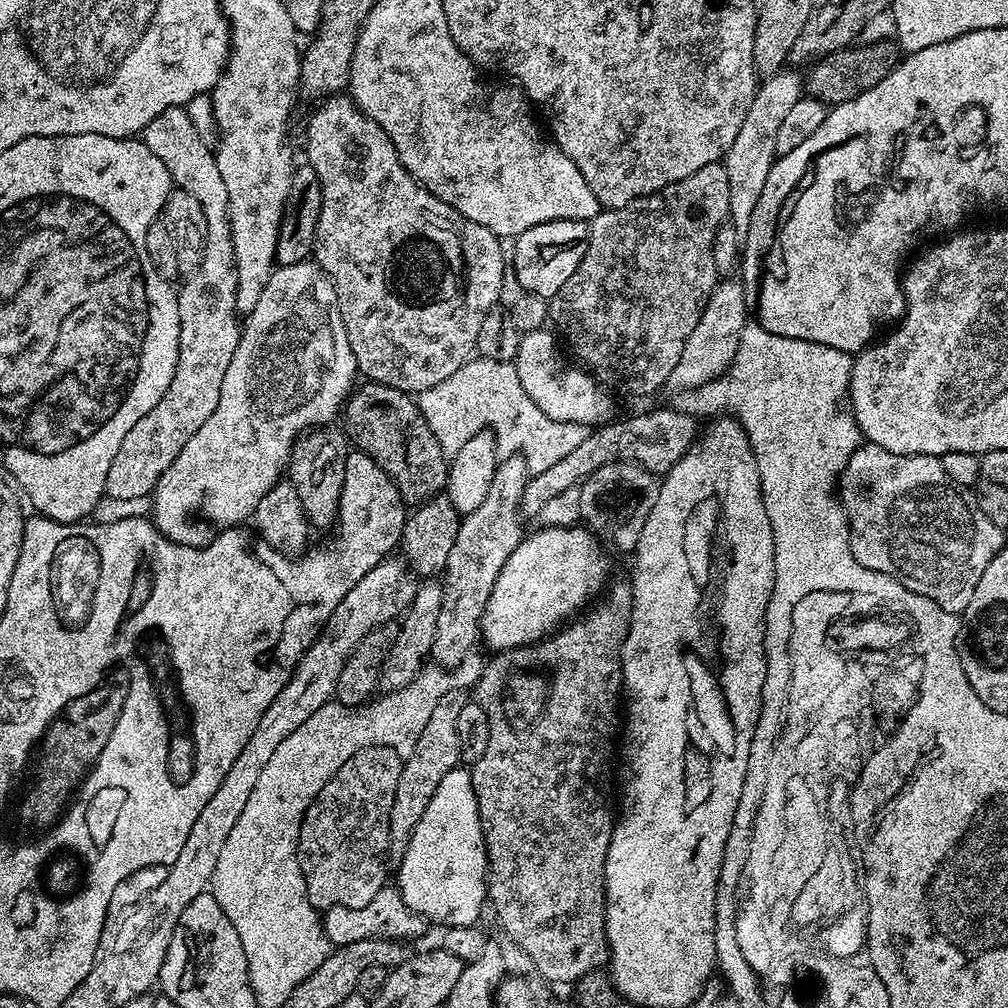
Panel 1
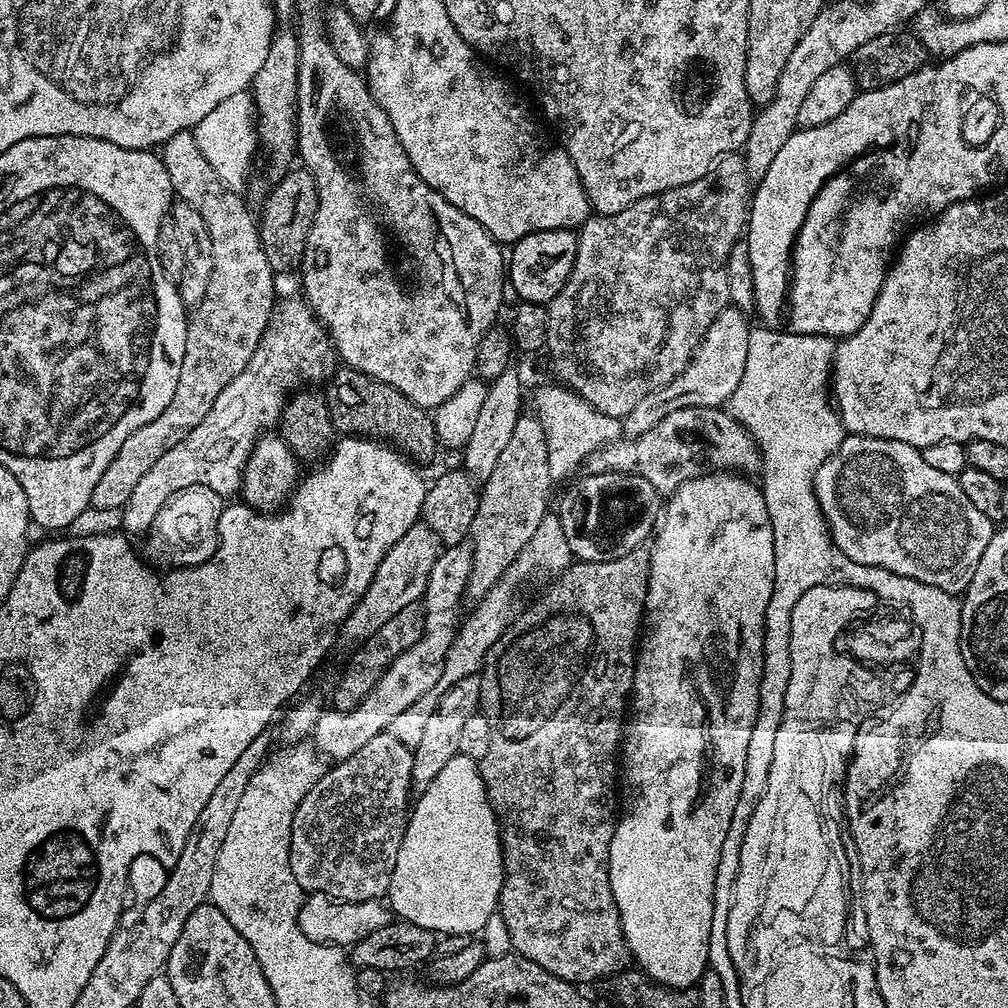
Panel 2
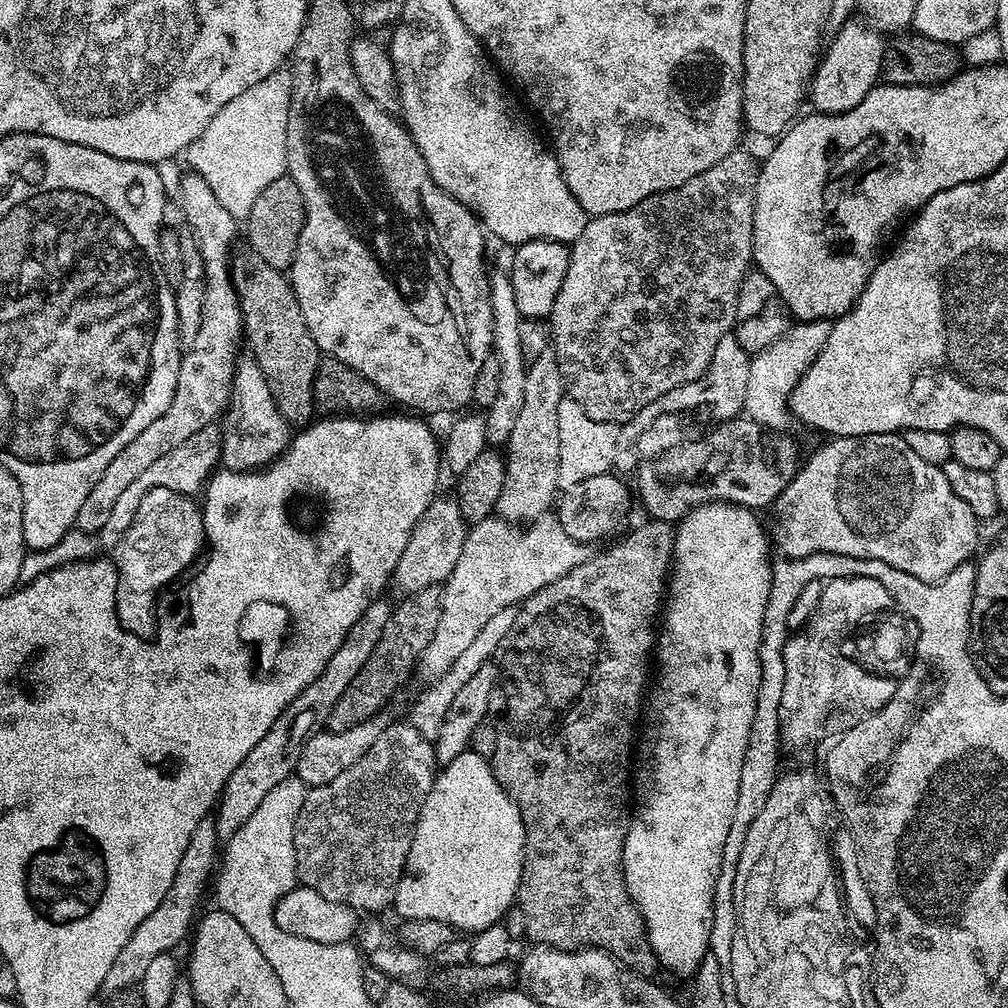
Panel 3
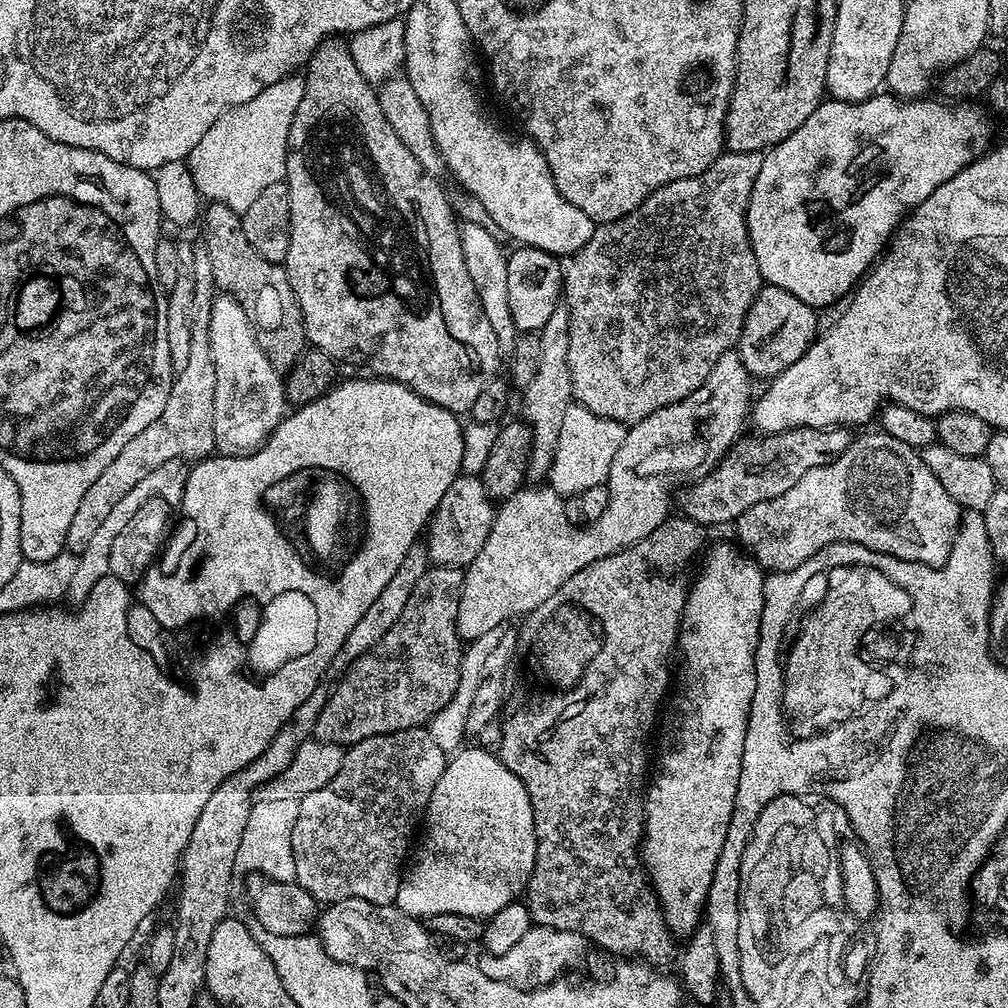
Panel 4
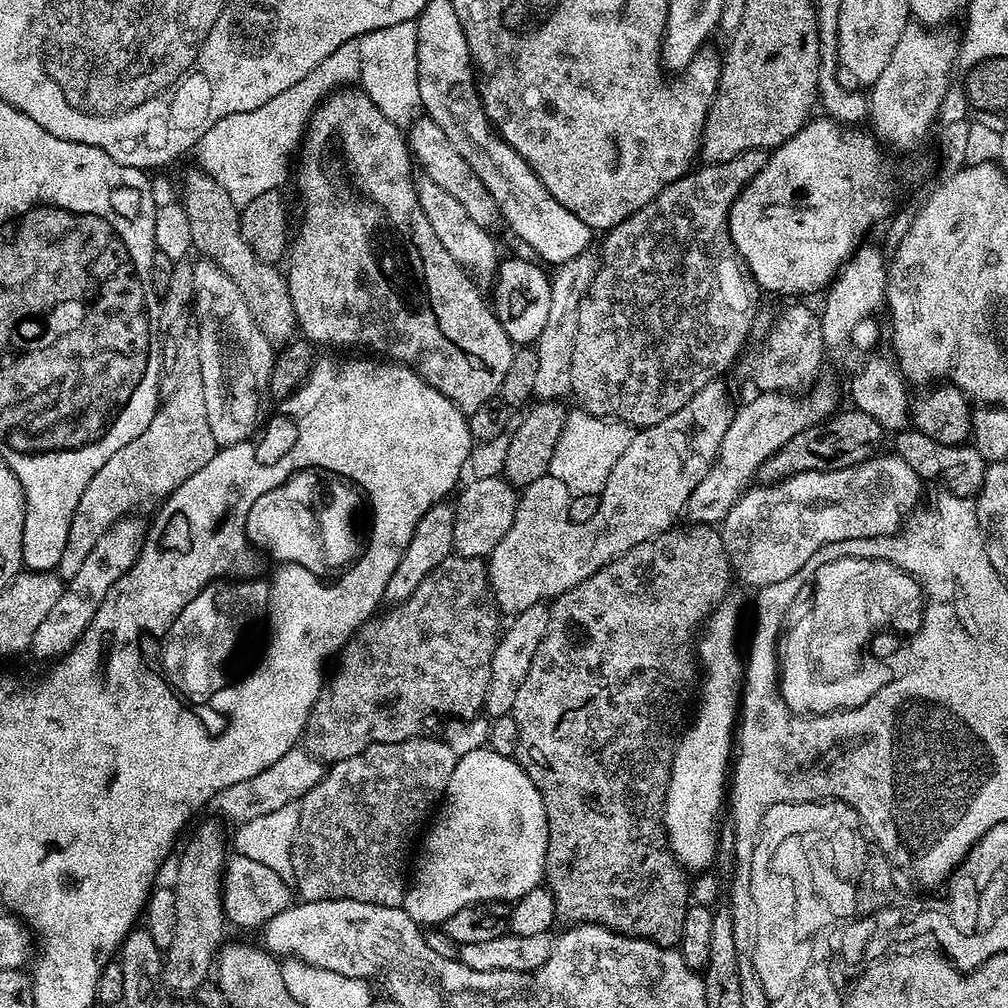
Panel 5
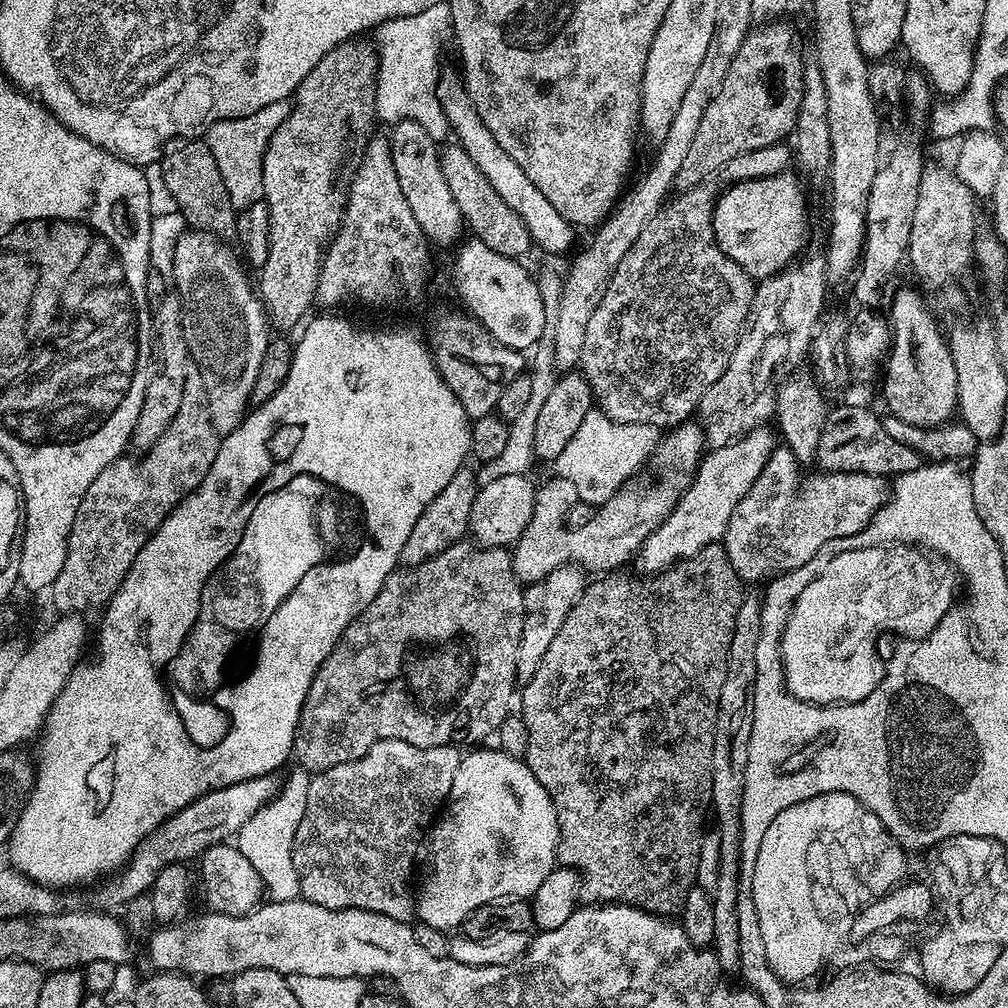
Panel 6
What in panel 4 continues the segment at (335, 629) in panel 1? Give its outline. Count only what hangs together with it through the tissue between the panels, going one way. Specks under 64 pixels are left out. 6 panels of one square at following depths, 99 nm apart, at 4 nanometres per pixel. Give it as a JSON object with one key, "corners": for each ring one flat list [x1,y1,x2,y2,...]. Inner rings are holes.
{"corners":[[456,476,454,482,450,482,450,490,442,494,442,502,438,502,431,520,426,525,429,561,442,568,467,568,474,562,474,558,478,558,478,550,486,546,486,538,490,534,496,510,497,505,489,496,488,487,480,476]]}

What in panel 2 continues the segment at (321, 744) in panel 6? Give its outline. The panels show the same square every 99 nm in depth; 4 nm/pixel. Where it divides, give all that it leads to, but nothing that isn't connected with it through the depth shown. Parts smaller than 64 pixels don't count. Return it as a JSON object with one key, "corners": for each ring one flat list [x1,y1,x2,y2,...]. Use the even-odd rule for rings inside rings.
{"corners":[[411,606,394,614,388,622,379,627,372,637,355,649,357,652,349,658,348,665,345,666,344,673,341,674,340,681,337,682,336,689,332,692,331,707,337,712,354,710,354,706,358,706,358,702,362,702,362,698,366,698,366,694,374,690,378,678,382,678,390,662,394,662,398,654,402,654,412,646,423,632,424,617,419,607]]}

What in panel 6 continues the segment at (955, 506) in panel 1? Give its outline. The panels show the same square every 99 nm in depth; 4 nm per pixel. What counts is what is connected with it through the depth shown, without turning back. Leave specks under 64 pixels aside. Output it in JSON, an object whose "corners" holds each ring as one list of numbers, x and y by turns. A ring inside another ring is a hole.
{"corners":[[778,446,770,454,762,474,750,486,750,490,738,502,734,514,730,514,730,522,726,526,726,534,722,541,724,552,728,555,730,566,740,575,741,580,767,581,777,570,789,572,802,566,826,542,834,538,846,538,863,530,870,518,887,504,890,495,890,484,883,476,871,476,861,472,829,472,820,476,808,476,800,484,802,465,786,446]]}

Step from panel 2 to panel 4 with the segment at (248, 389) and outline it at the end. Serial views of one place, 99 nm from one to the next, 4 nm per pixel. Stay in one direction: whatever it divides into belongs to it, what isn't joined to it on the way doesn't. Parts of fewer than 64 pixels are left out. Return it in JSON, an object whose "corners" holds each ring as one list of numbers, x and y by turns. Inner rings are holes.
{"corners":[[171,460,162,466,158,466,158,470,150,470,150,474,146,474,146,478,142,478,142,482,138,482,138,486,134,486,134,490,130,490,130,494,125,494,120,501,114,506,114,510,110,510,110,515,102,521,102,526,98,526,98,530,94,533,94,538,90,538,86,550,82,550,78,555,78,574,74,574,74,579,68,587,67,599,73,600,73,605,79,606,84,603,85,598,90,594,90,590,94,590,94,586,99,580,109,575,110,569,113,567,110,562,110,548,114,538,118,537,122,528,138,513,140,506,145,506,146,502,151,499,162,499,165,503,176,506,185,499,184,487,186,486,186,478,188,477,188,468,185,461]]}

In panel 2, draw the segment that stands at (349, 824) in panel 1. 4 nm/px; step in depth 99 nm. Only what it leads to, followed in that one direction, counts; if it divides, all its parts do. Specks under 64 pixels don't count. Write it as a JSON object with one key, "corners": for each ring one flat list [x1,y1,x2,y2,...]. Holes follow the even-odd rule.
{"corners":[[391,731,379,732,358,750,358,754,350,754,350,758,333,763,314,790,302,798,290,834,290,870,305,893,321,892,333,900,350,902,387,897,390,874,394,874,398,846,402,846,410,815,412,753,413,749,398,742]]}

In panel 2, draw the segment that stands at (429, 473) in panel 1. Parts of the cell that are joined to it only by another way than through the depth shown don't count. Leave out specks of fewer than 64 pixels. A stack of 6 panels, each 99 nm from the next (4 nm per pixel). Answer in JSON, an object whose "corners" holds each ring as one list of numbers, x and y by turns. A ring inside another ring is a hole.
{"corners":[[347,366,337,367,328,377,322,395,330,414,330,422,337,433,379,440,413,462,421,462,438,448,433,417,425,409,410,402,406,394,394,390,394,386,386,382,375,380,373,376]]}

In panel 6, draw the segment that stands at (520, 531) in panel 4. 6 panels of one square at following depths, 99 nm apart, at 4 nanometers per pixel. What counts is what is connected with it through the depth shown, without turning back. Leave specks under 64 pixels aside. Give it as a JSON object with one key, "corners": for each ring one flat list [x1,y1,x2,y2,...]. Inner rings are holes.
{"corners":[[685,422,677,424,676,427,669,427,667,431,661,435,660,440,656,444,654,453,654,464,656,460,656,468,660,472,676,472,676,477,664,476,657,484,648,484,645,488,632,488,633,486,625,486,620,491,608,499,604,504,599,505,593,511,590,522,586,522,586,526,571,529,566,521,568,518,568,505,570,503,570,489,566,478,560,475,553,475,553,480,548,480,543,485,537,487,536,497,534,498,534,514,530,518,530,522,526,526,526,530,519,536,511,549,512,553,512,569,516,575,516,579,521,585,528,584,539,585,544,581,550,573,558,570,564,564,575,564,592,574,612,574,620,568,628,559,635,557,639,553,640,547,646,542,646,538,650,538,650,534,654,534,654,530,658,530,658,526,662,526,662,522,674,510,678,493,686,491,695,476,697,468,700,466,702,457,706,452,706,433,699,423]]}

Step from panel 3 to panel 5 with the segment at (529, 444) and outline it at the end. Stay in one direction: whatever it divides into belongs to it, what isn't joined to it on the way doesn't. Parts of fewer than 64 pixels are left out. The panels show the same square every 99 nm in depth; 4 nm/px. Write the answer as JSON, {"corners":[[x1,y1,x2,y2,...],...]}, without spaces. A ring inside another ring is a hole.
{"corners":[[589,250,578,254,578,258,570,258,570,262,559,265,551,273,552,289,550,290,550,314,546,314,546,326,542,326,542,334,534,341,534,349,538,356,538,374,535,376,535,399,543,402,546,400,563,401,572,390,572,359,574,358,574,342,578,338,578,310,580,303,585,300,588,288,600,269,600,253]]}

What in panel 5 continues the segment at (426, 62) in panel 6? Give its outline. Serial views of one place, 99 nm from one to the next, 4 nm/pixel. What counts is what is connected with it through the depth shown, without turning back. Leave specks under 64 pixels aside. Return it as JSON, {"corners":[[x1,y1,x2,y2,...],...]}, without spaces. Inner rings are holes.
{"corners":[[407,20,398,22,398,26,370,30,360,37,359,42,362,50,359,87,368,95,370,102,374,102,374,106,378,106,378,110,390,118,390,122,401,126,411,125,420,108,416,21]]}

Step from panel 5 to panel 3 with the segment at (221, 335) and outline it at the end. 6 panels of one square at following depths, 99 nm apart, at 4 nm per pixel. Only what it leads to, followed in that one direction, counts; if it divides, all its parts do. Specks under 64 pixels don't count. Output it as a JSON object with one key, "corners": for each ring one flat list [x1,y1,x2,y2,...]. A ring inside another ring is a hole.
{"corners":[[251,358,241,359,232,379,232,393,222,416,220,458,229,472,252,472,268,467,291,444,292,432,274,402,270,386]]}

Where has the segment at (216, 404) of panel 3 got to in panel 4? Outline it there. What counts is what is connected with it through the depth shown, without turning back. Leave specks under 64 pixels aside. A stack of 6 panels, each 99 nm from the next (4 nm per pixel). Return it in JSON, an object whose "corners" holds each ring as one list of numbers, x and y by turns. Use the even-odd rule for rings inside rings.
{"corners":[[203,246,193,247,192,257,194,258,194,306,196,317,194,318,194,330,190,342,190,354,183,357,181,366,175,373,172,381,172,389,166,398,166,406,142,434,130,438,126,446,122,446,118,458,98,474,96,481,86,490,82,502,78,502,78,510,70,522,70,530,66,530,66,548,73,554,79,554,86,550,90,538,102,521,114,510,115,504,134,490,150,470,158,470,171,460,182,460,195,462,213,455,215,449,214,438,214,362,212,351,208,341,208,311,212,309,212,298,214,295,214,274,210,270,210,254]]}

